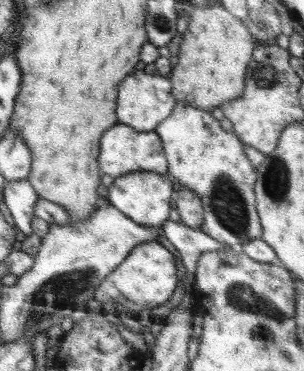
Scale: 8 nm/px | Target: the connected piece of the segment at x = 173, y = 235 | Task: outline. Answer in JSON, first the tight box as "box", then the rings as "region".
{"box":[163,219,234,274],"region":[[[169,219],[163,226],[163,235],[167,237],[169,243],[175,246],[189,274],[195,273],[198,257],[201,256],[201,253],[210,250],[218,251],[217,249],[234,248],[214,240],[199,228],[192,228]]]}

